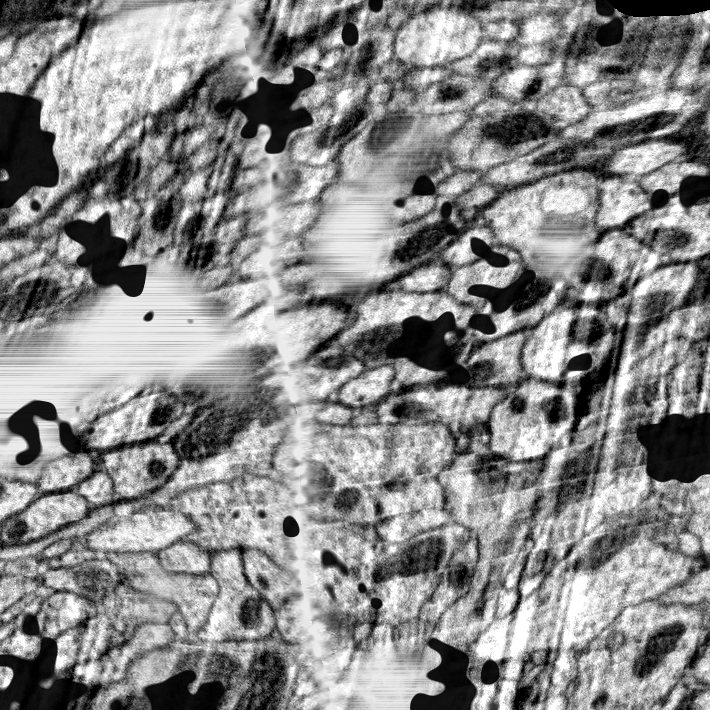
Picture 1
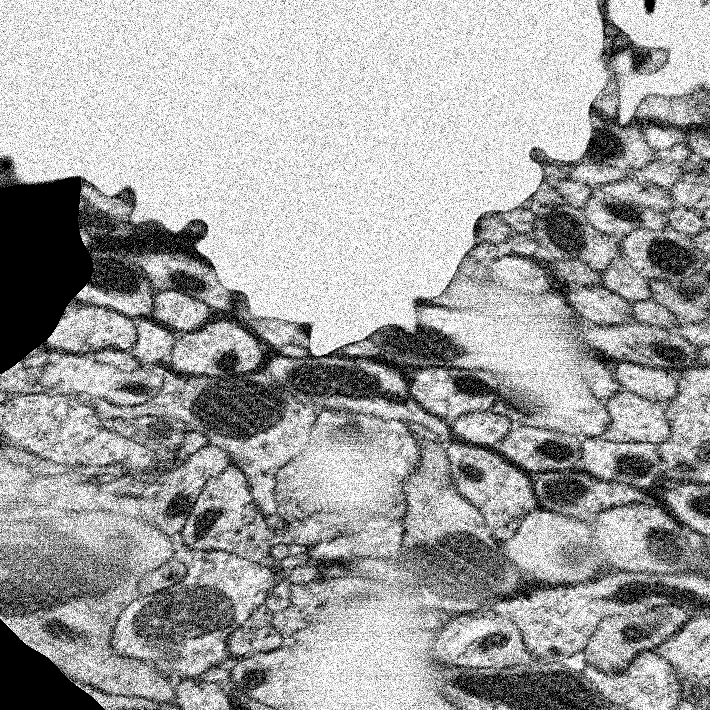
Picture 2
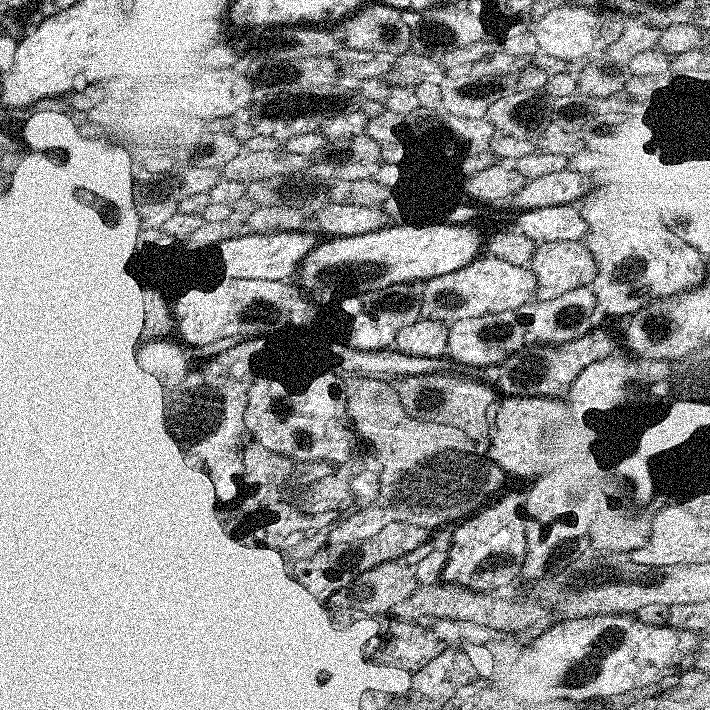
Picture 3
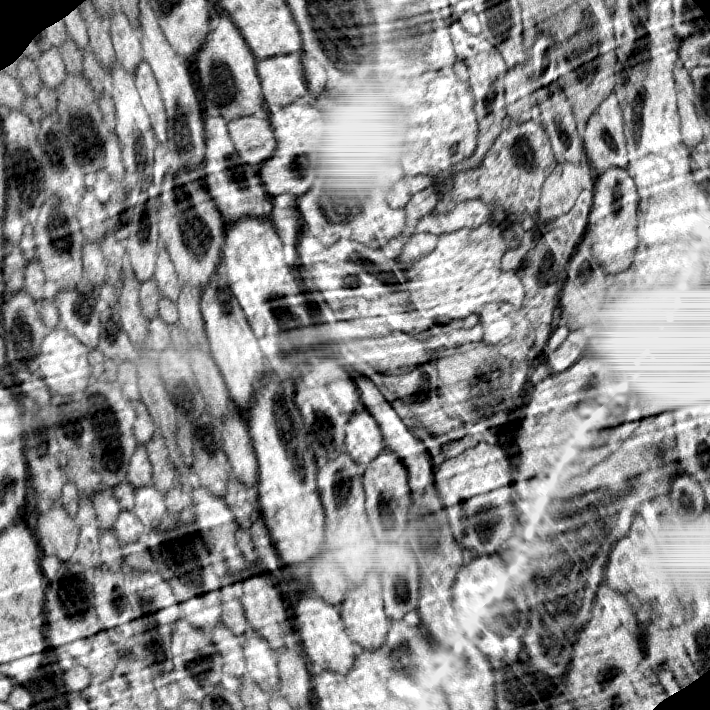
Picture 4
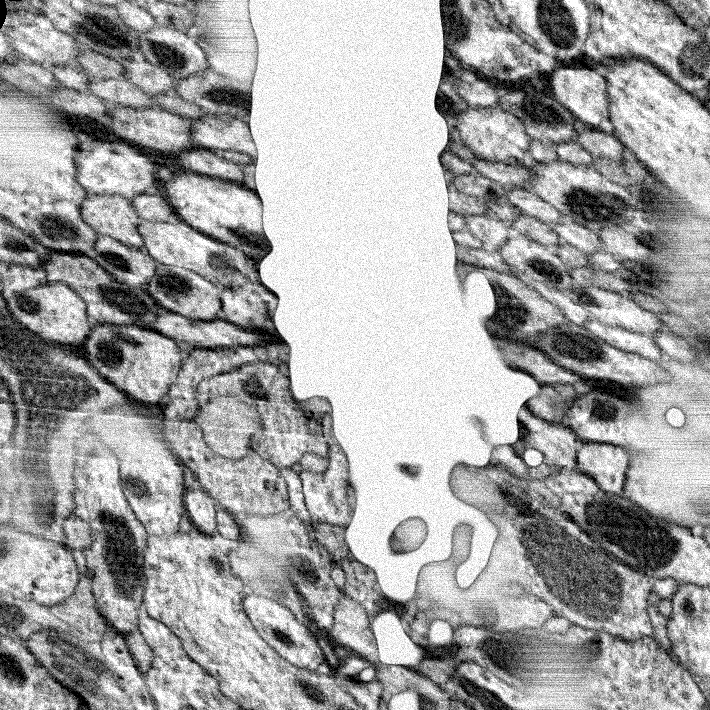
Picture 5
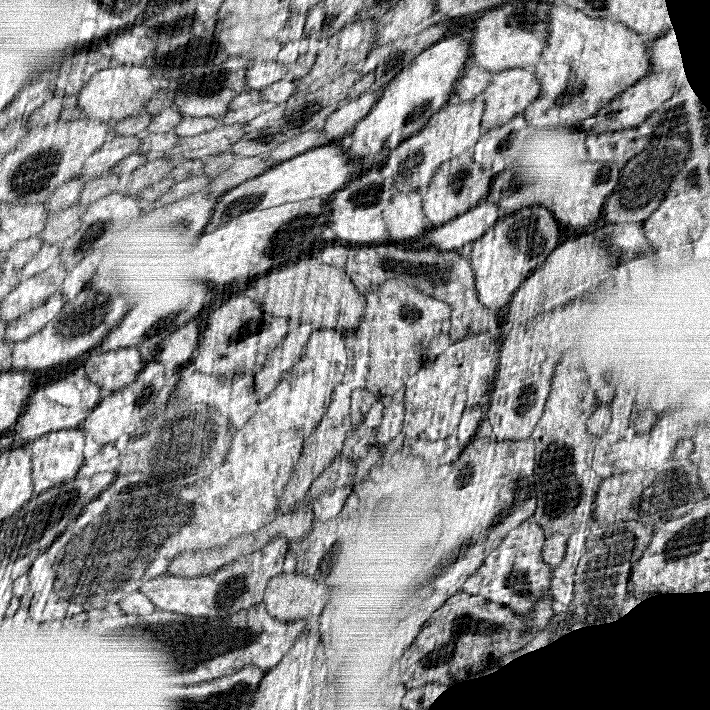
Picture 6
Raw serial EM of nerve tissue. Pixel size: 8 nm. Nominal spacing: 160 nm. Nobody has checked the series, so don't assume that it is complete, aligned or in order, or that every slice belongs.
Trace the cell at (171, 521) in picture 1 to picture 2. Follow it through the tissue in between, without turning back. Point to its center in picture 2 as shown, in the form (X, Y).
(66, 373)

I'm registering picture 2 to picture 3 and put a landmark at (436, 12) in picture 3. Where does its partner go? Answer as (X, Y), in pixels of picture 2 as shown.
(630, 133)

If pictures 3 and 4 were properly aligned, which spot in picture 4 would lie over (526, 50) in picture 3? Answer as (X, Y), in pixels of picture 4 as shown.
(122, 675)

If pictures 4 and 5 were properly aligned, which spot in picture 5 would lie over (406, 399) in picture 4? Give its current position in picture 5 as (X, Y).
(262, 367)

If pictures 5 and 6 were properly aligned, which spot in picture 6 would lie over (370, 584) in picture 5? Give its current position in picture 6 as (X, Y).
(333, 527)

